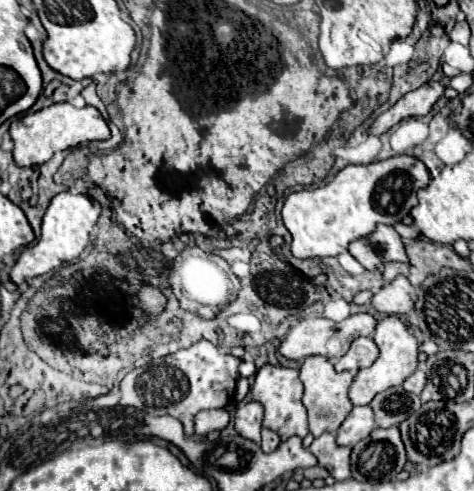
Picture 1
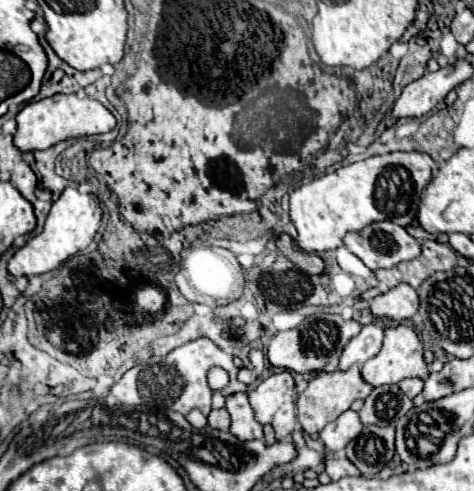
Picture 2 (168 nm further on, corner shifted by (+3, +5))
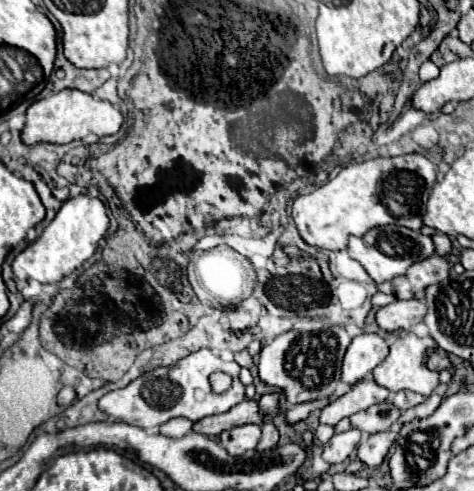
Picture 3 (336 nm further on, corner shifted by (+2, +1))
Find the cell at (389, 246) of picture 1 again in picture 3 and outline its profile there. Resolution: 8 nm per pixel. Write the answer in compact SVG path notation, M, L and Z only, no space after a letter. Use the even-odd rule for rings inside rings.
M386 226L386 228L376 228L376 230L382 230L382 240L380 236L378 240L368 240L368 236L364 238L350 236L350 242L348 242L348 254L360 264L364 264L366 272L372 276L372 280L376 280L376 284L404 274L408 266L412 266L412 262L420 262L434 254L434 244L430 236L424 236L416 230L402 228L402 226Z

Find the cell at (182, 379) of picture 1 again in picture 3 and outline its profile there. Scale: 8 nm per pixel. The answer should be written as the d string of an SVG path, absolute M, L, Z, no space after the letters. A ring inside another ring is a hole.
M200 348L200 350L184 356L182 360L178 360L172 366L156 368L152 372L138 376L126 388L108 392L106 396L100 398L98 406L106 414L110 414L118 420L124 420L132 426L140 426L140 428L162 426L164 422L178 418L178 416L198 422L198 420L212 416L212 414L224 414L232 406L236 406L244 400L244 384L240 382L238 374L240 374L240 366L236 362L224 362L222 358L214 356L208 348ZM216 370L232 376L232 388L226 394L214 394L210 388L208 376Z

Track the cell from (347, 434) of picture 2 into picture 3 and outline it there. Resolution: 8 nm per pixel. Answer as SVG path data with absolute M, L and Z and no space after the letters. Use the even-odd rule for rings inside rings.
M350 428L346 432L334 434L322 448L322 458L330 464L338 464L344 462L346 458L350 458L352 450L356 448L356 444L360 442L360 430L358 428Z

